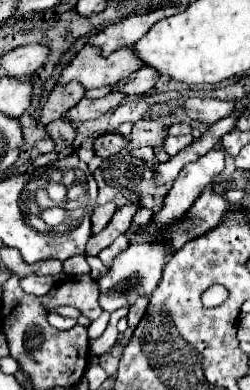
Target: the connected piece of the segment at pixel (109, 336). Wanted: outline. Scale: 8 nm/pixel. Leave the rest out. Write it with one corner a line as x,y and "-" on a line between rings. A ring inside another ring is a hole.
127,308
123,310
115,310
113,314
111,314
111,318
109,318
109,324
107,324
107,330
97,338
97,340
93,340
91,342
91,354
93,356
101,356
101,354
105,354
113,344
115,344
115,340
117,340
117,322
119,322
119,318
123,318
127,314

